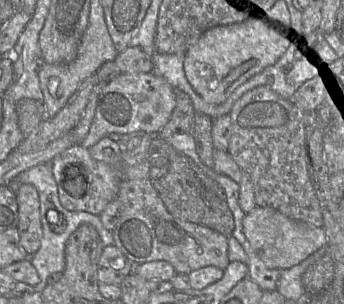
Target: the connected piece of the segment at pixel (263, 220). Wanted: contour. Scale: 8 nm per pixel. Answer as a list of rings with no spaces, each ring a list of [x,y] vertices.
[[[256,206],[245,213],[242,224],[251,248],[270,269],[289,269],[326,245],[322,227],[292,220],[272,207]]]

